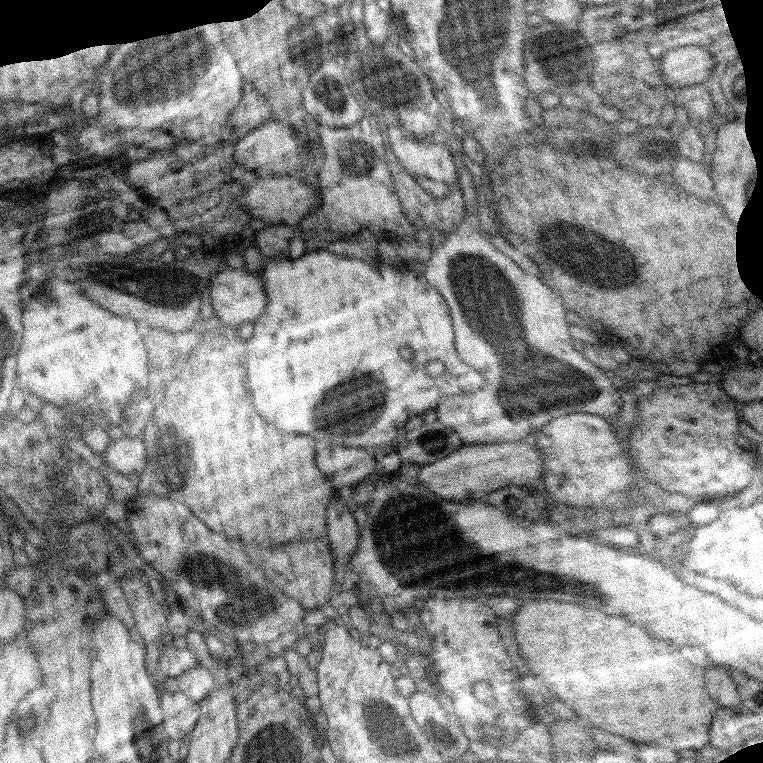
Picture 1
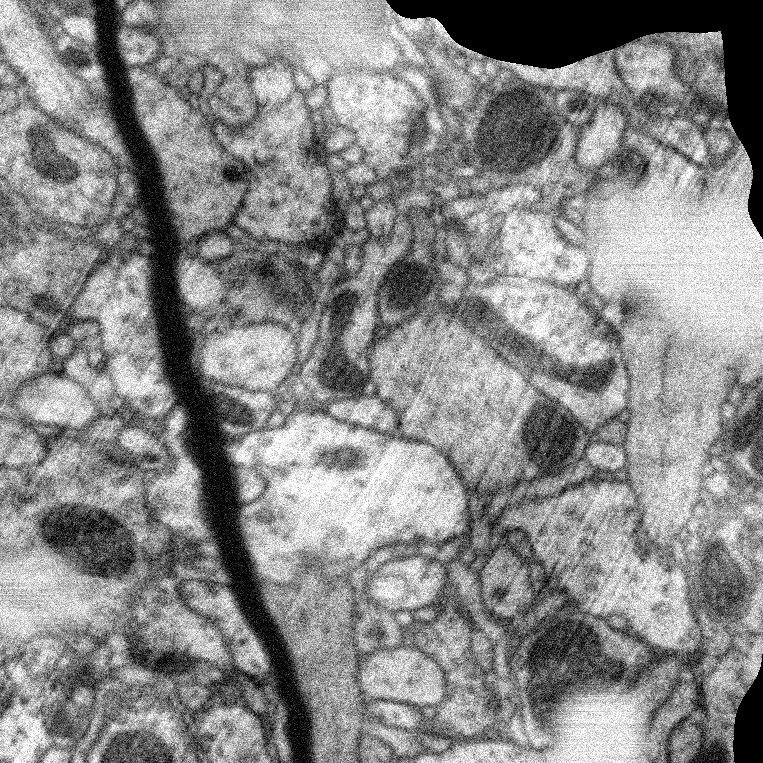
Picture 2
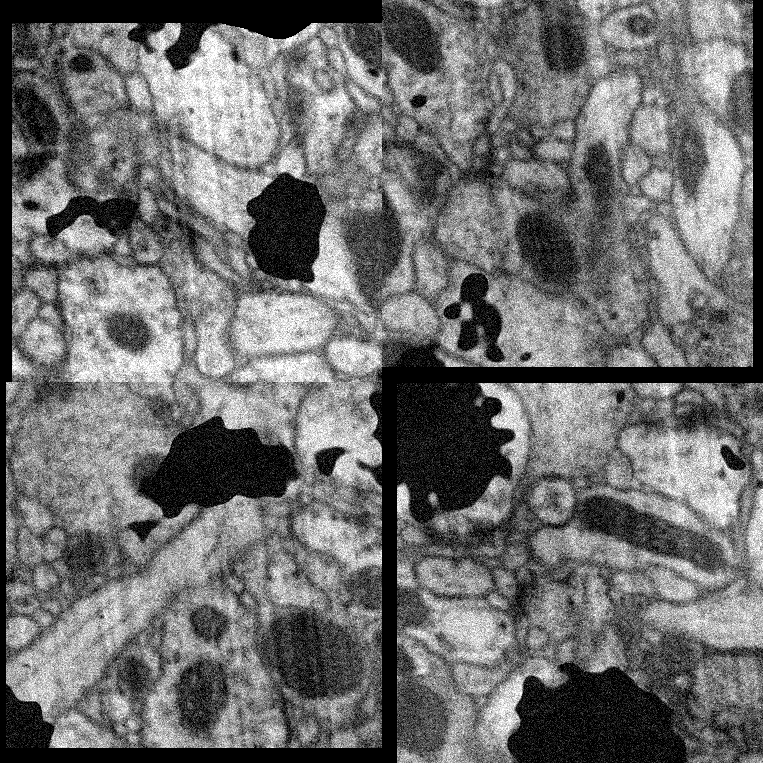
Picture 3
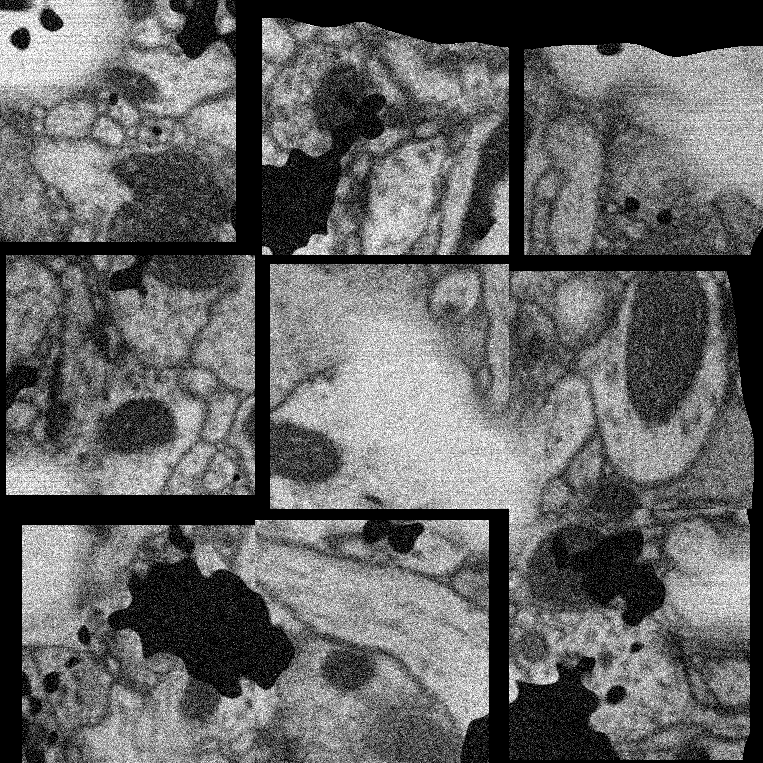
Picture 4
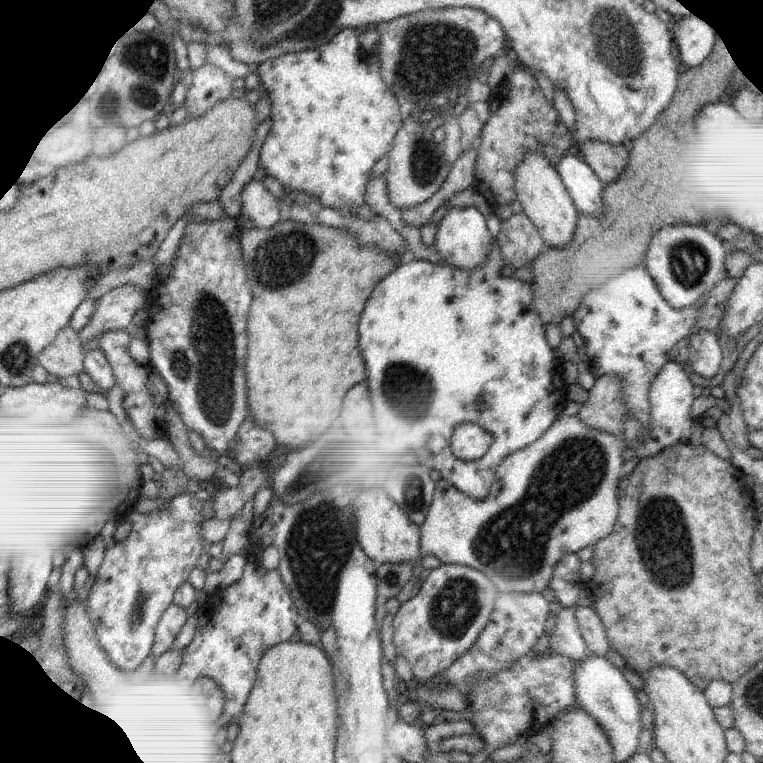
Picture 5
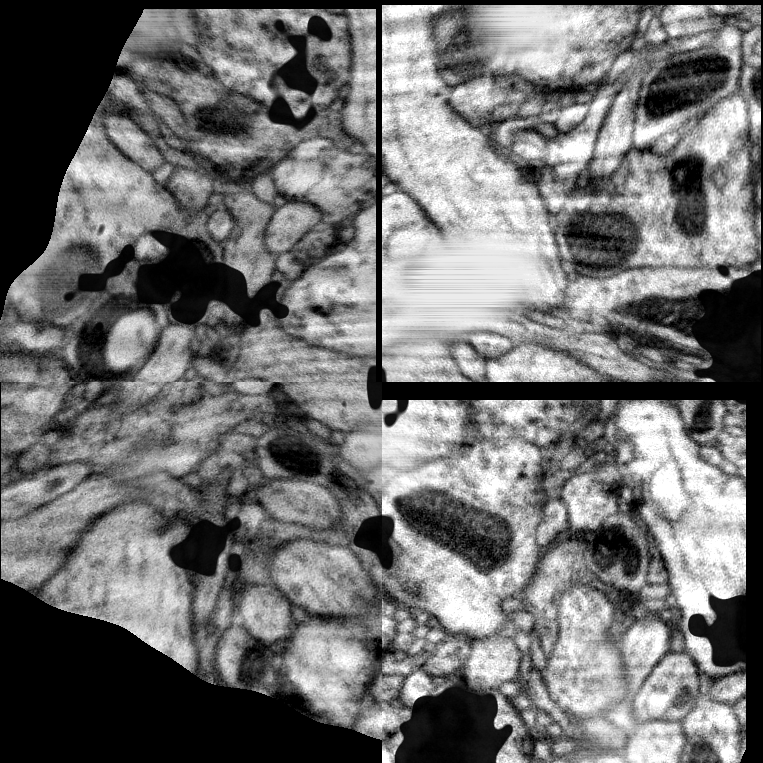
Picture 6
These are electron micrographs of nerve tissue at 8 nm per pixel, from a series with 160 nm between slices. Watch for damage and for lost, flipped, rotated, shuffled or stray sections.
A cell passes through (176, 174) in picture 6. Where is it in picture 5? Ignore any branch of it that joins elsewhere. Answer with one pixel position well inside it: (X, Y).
(607, 162)

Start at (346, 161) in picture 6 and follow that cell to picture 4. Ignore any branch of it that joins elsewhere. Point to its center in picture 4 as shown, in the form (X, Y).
(448, 536)

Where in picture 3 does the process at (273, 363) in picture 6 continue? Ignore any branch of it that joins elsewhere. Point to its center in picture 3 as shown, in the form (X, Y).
(547, 353)

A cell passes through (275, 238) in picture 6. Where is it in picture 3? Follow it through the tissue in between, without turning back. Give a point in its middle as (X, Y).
(462, 577)

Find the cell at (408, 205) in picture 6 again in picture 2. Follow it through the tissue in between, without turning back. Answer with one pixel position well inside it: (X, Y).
(345, 492)

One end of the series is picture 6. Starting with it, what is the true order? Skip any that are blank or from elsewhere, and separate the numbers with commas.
6, 4, 3, 1, 5, 2

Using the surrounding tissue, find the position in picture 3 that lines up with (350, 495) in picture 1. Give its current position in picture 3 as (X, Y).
(416, 282)

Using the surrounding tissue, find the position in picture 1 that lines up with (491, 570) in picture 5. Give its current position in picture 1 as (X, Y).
(557, 408)

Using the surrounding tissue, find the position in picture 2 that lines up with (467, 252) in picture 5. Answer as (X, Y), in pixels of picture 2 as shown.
(408, 575)

